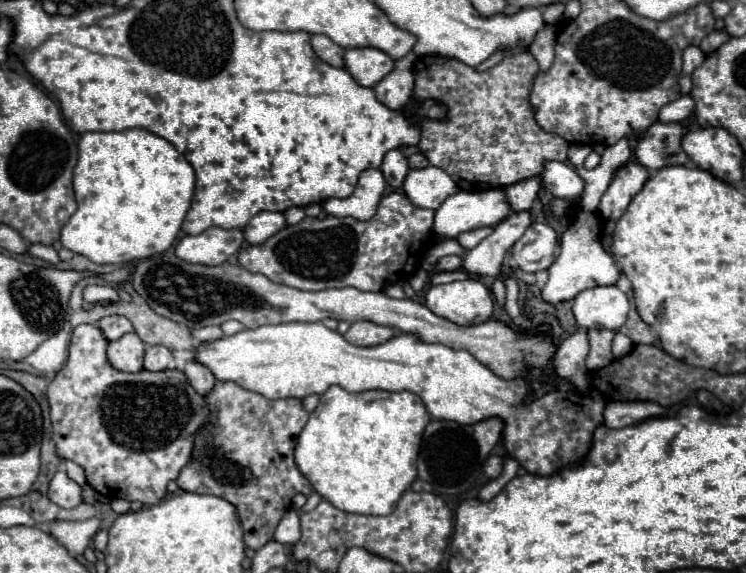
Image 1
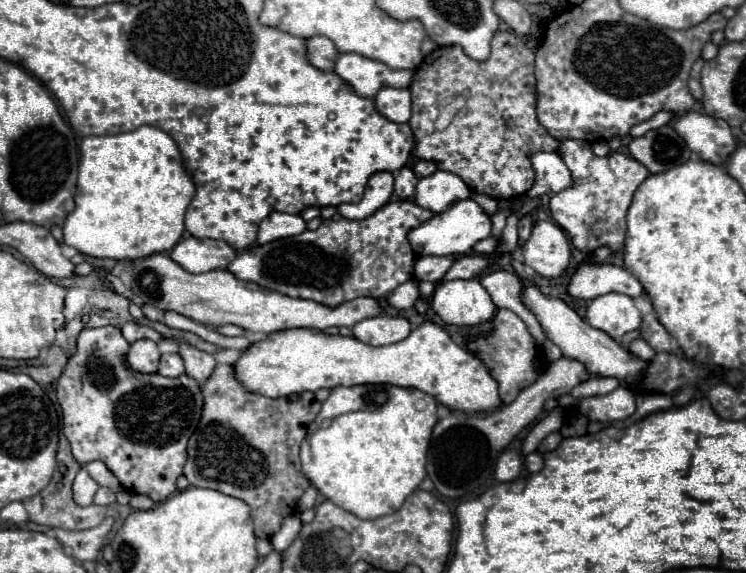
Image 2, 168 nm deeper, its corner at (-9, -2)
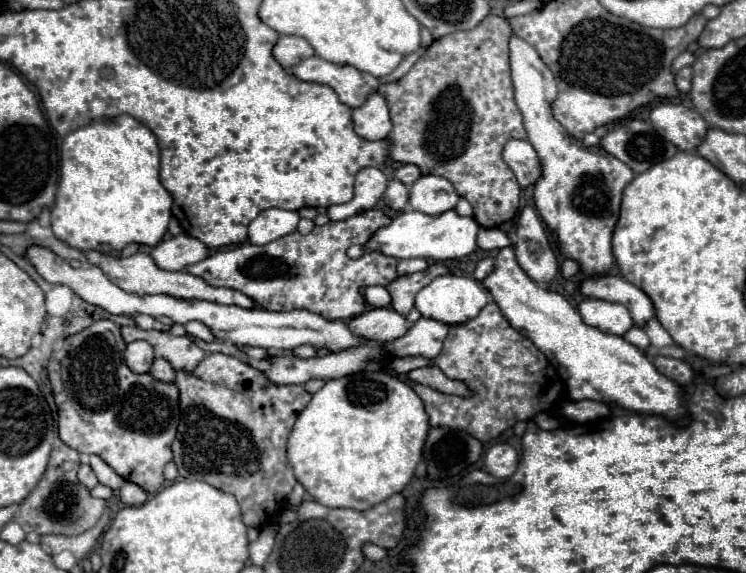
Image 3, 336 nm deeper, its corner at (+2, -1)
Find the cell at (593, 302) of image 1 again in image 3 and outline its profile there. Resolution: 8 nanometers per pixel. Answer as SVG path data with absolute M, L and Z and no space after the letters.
M586 298L578 304L578 312L580 312L584 324L594 326L594 328L598 328L600 332L606 332L606 334L622 336L634 326L628 308L622 306L622 304Z

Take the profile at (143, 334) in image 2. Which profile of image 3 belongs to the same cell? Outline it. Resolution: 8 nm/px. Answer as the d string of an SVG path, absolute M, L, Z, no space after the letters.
M124 326L122 336L126 342L134 342L134 340L150 342L156 356L168 360L174 366L174 370L192 372L198 366L198 362L206 356L204 350L200 350L188 336L172 336L168 332L140 330L134 326Z

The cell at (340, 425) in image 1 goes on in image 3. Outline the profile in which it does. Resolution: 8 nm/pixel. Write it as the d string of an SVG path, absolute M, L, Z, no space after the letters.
M362 370L344 378L328 380L308 406L298 414L288 438L288 462L306 492L328 508L368 510L374 504L404 490L422 458L430 424L424 402L400 378L382 370Z

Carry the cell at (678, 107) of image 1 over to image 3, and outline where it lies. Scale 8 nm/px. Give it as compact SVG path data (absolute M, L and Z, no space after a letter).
M608 274L608 276L588 278L586 282L582 282L582 294L592 298L602 298L608 302L620 302L630 310L634 324L640 328L656 316L652 300L622 276Z

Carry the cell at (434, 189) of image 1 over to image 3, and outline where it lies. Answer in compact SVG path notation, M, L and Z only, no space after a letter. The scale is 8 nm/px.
M420 176L410 186L410 206L428 216L440 216L444 210L456 208L460 196L442 176Z

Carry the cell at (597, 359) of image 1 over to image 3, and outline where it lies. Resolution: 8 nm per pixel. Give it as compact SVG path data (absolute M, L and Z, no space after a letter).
M630 328L626 334L624 334L624 338L630 342L630 344L634 344L634 346L638 346L640 350L646 350L648 346L650 346L650 340L648 340L648 336L646 336L646 332L642 330L642 328Z

